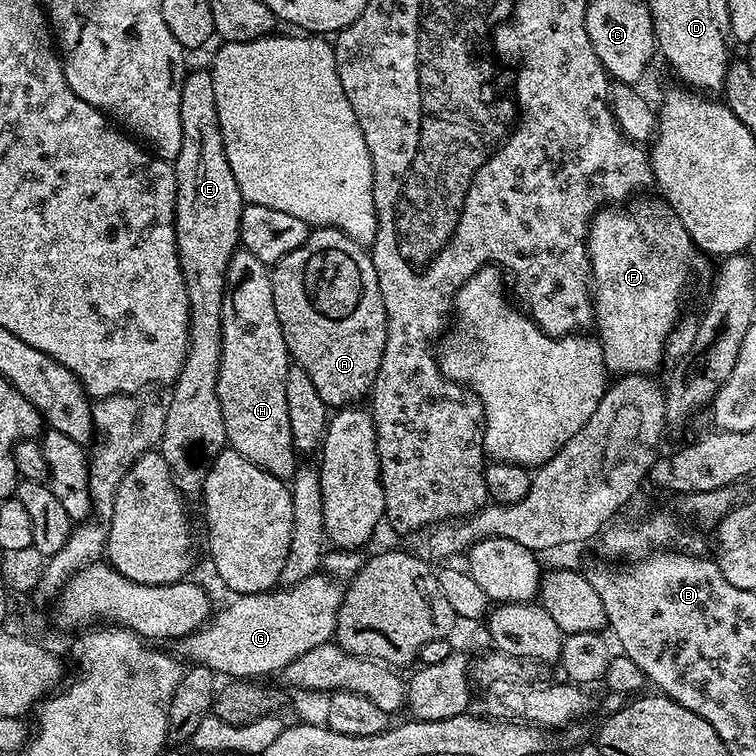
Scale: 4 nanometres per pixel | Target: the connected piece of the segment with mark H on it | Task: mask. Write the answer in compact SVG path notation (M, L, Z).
M237 249L225 272L225 287L216 396L220 399L228 444L231 451L242 454L242 458L266 470L266 474L288 482L298 467L284 385L290 357L274 308L269 267L249 251Z

